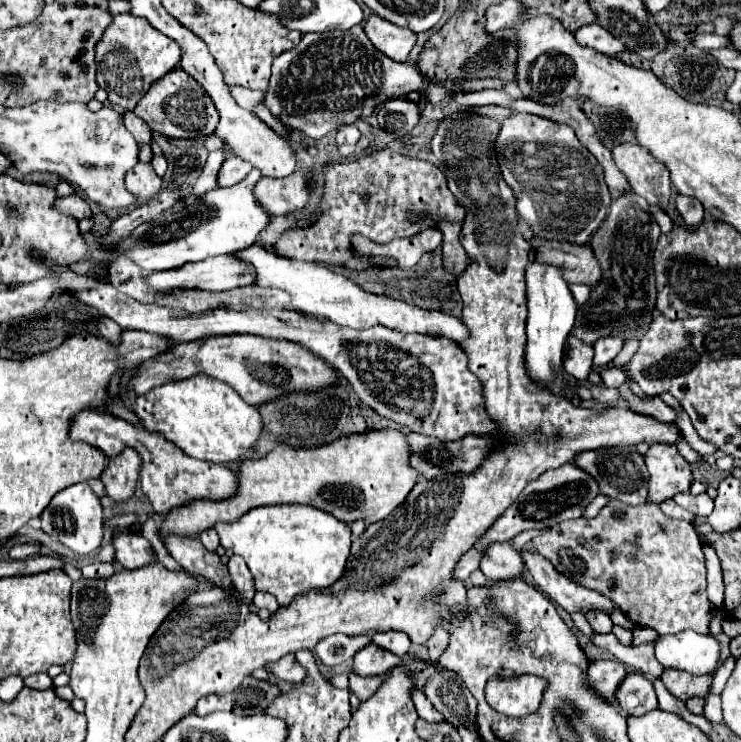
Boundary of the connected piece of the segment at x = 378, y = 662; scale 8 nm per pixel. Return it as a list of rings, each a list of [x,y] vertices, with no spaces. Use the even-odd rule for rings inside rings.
[[[370,644],[368,648],[360,650],[360,654],[356,654],[352,670],[358,672],[360,676],[382,676],[400,662],[402,658],[392,654],[390,650],[382,650],[376,644]]]

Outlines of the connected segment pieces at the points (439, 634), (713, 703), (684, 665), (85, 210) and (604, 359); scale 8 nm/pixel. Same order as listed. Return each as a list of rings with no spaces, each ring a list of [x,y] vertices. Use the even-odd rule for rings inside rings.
[[[436,626],[432,638],[428,640],[428,654],[430,654],[430,660],[436,664],[436,658],[444,652],[444,646],[448,644],[448,632],[444,626]]]
[[[708,694],[706,706],[704,706],[704,718],[710,722],[722,722],[722,710],[720,710],[720,696]]]
[[[684,630],[656,640],[656,658],[664,668],[678,668],[690,674],[712,674],[720,658],[720,646],[714,636]]]
[[[68,196],[68,198],[60,198],[56,200],[56,208],[64,214],[72,214],[74,218],[82,220],[82,218],[92,218],[92,210],[88,206],[88,202],[82,196]]]
[[[618,336],[600,338],[600,340],[594,344],[594,350],[596,350],[596,354],[594,354],[594,366],[596,366],[596,368],[602,368],[602,366],[606,366],[608,362],[612,362],[612,360],[618,356],[618,352],[622,350],[622,346],[624,346],[624,340],[618,338]]]

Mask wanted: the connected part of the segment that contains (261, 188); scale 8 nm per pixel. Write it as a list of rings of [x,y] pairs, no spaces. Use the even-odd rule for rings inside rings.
[[[308,168],[296,170],[288,178],[260,178],[256,184],[256,200],[276,216],[290,216],[296,210],[304,210],[308,204]]]

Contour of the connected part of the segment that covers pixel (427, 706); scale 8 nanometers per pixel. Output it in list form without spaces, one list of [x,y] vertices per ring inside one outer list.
[[[416,688],[412,690],[412,702],[414,702],[414,708],[418,712],[418,716],[426,722],[442,722],[440,714],[436,714],[436,708],[428,702],[428,698],[424,698],[424,694]]]

